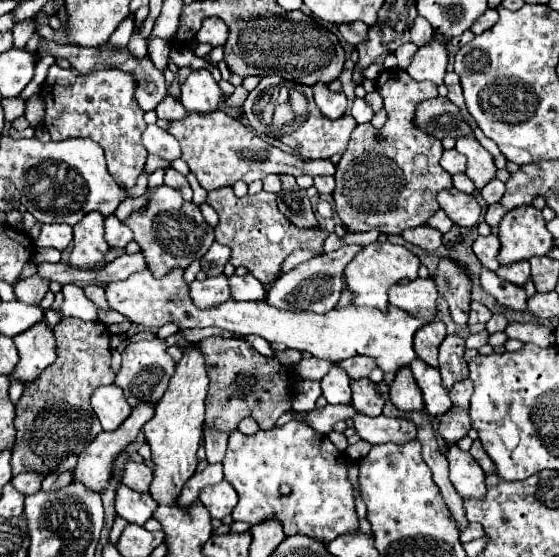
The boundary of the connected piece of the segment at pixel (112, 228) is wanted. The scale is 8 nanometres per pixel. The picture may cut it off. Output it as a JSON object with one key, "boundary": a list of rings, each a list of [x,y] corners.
{"boundary":[[[117,217],[105,219],[105,241],[109,243],[111,249],[123,249],[131,239],[133,239],[133,233]]]}

